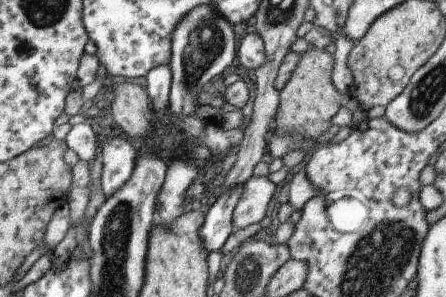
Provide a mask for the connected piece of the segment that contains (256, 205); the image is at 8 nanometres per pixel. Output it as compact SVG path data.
M250 177L242 186L242 192L231 218L231 232L239 228L246 228L248 224L261 222L265 215L268 202L274 194L275 184L269 182L266 177Z

